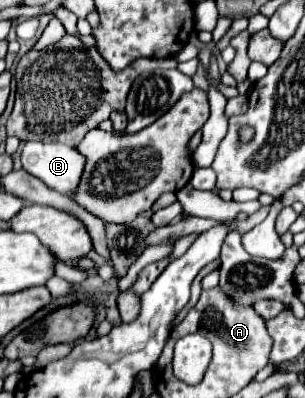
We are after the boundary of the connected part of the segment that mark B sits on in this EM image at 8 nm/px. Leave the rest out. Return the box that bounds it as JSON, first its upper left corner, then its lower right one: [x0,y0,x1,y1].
[22,142,86,194]

